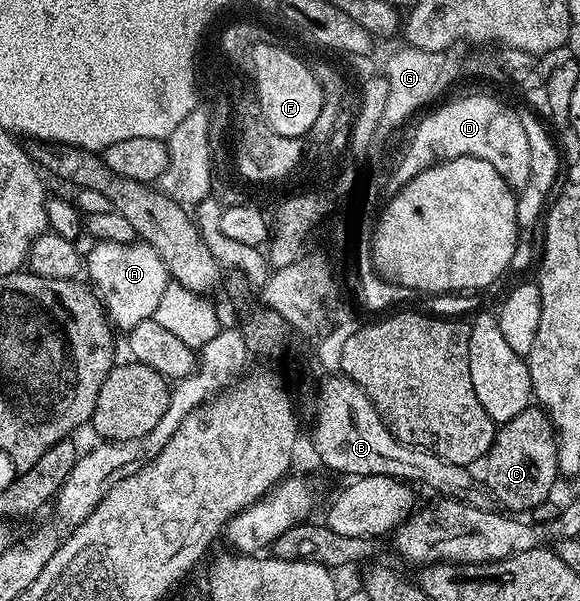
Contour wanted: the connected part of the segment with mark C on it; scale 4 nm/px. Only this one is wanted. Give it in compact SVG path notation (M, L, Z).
M541 407L527 408L515 415L515 419L504 422L494 432L493 446L483 458L483 484L489 490L489 496L502 510L513 515L546 504L553 484L559 480L557 446L557 434L549 414Z

